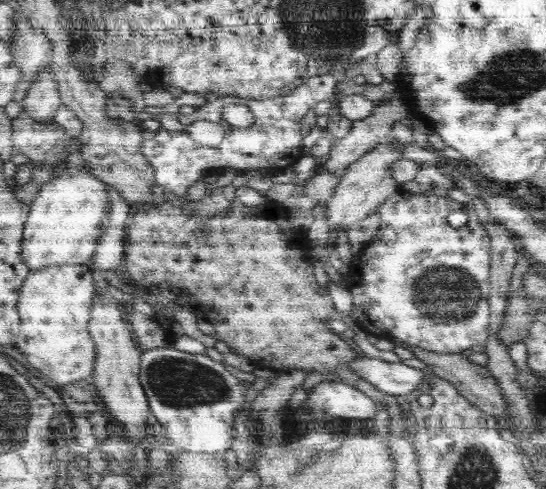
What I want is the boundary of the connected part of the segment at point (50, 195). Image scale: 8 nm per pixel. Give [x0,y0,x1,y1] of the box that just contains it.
[22,170,110,271]

